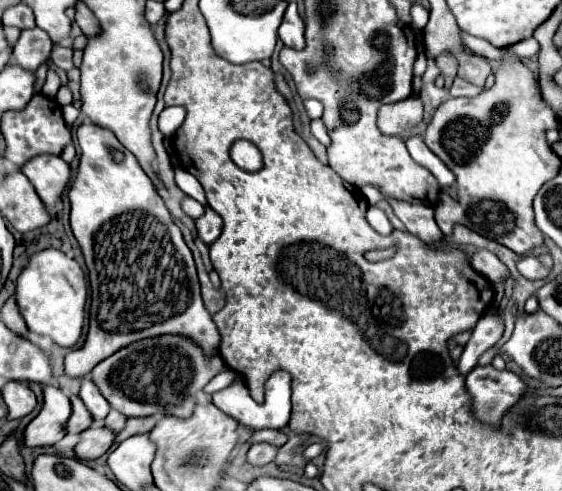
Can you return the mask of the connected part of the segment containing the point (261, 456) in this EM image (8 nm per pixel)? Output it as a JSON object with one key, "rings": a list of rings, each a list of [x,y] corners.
{"rings":[[[257,443],[257,445],[253,445],[251,449],[249,449],[249,453],[247,453],[247,461],[251,463],[251,465],[269,465],[275,457],[277,457],[277,451],[279,451],[279,447],[275,447],[275,445],[269,445],[269,443]]]}

